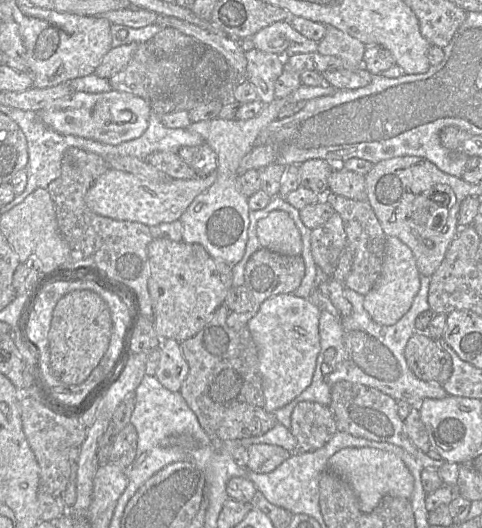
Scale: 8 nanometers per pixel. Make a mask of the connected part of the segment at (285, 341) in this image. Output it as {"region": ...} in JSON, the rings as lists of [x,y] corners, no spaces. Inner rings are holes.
{"region":[[[279,294],[266,299],[247,328],[257,347],[264,409],[274,413],[299,396],[312,382],[320,352],[321,311],[307,298]]]}

